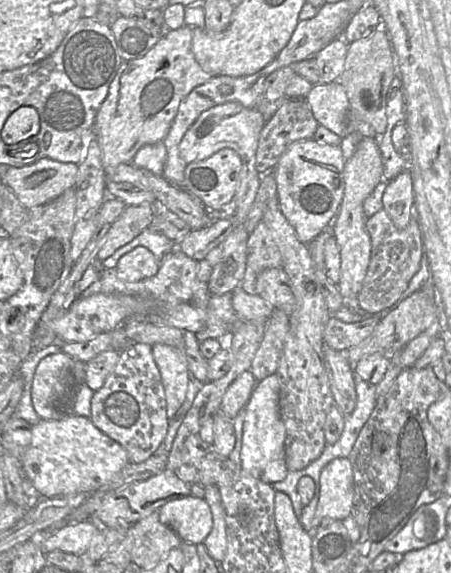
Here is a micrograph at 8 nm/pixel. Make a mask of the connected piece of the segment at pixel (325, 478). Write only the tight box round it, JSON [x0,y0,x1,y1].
[313,458,354,528]

